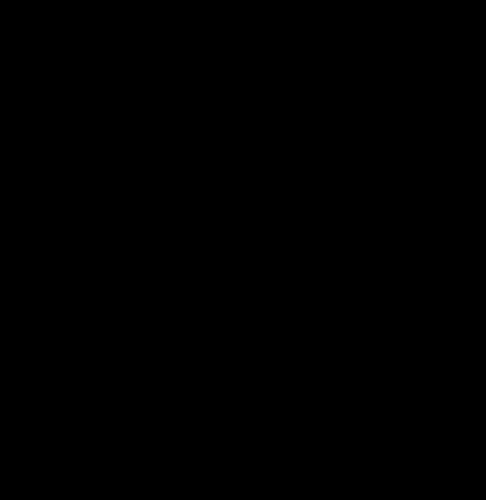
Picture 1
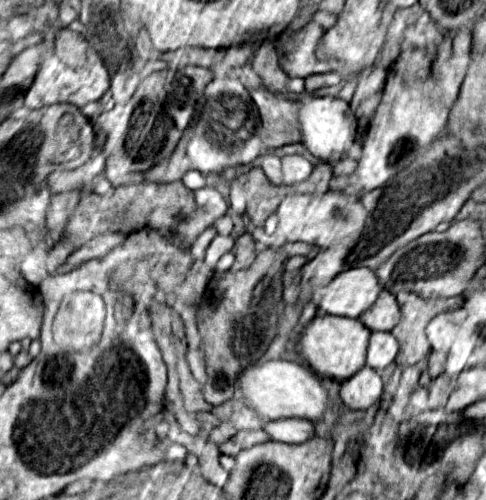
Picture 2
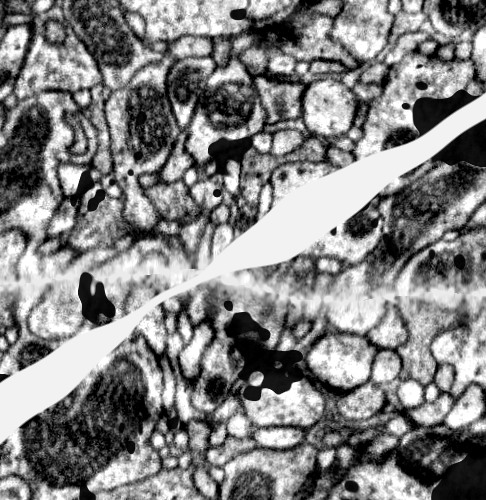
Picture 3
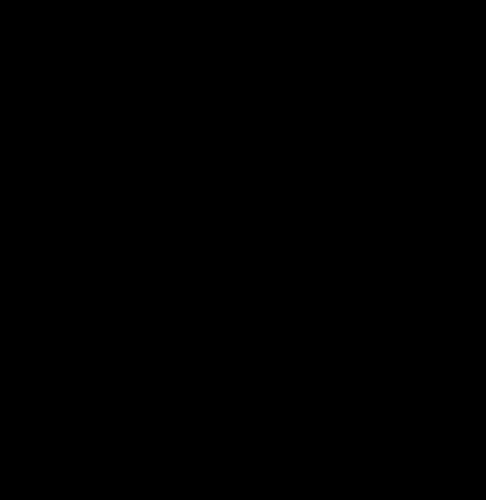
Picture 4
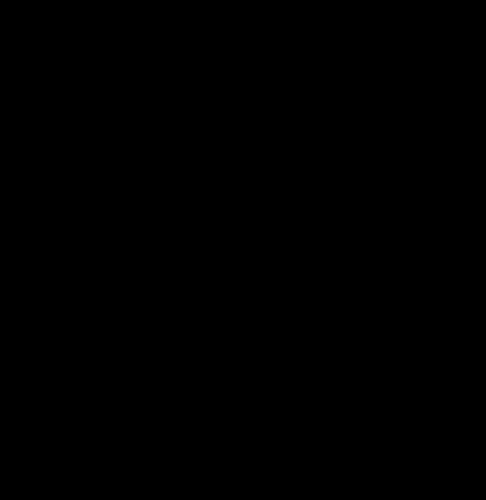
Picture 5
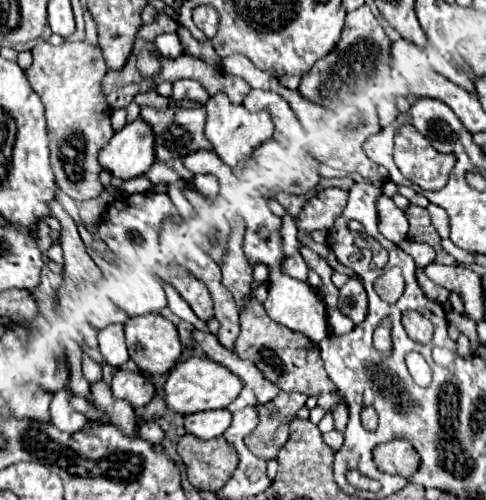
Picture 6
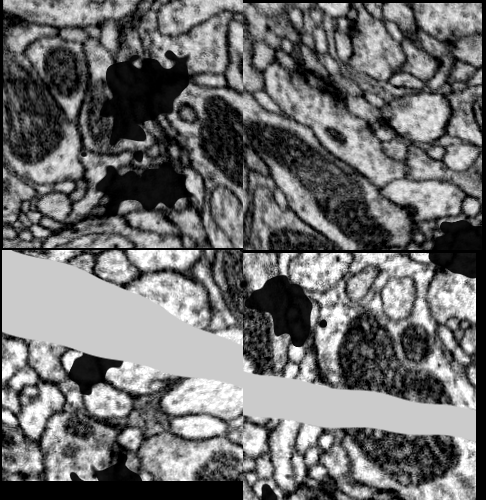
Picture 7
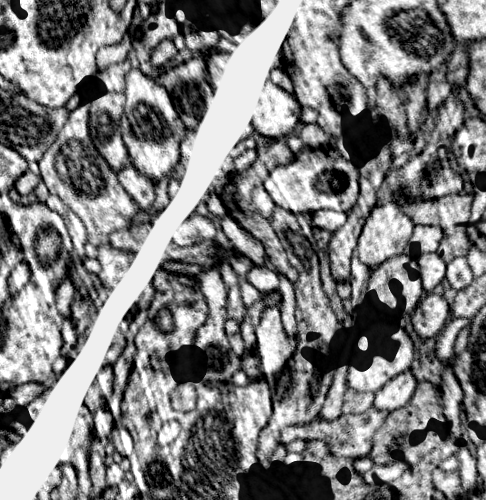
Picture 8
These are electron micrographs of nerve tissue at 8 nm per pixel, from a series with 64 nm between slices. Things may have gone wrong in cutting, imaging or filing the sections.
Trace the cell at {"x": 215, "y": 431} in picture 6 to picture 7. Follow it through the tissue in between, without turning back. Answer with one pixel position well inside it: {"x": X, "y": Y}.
{"x": 201, "y": 427}

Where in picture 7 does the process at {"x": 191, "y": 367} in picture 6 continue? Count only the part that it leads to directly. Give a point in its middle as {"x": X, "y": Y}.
{"x": 213, "y": 390}

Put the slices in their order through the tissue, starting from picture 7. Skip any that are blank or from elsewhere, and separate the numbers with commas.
7, 2, 3, 8, 6

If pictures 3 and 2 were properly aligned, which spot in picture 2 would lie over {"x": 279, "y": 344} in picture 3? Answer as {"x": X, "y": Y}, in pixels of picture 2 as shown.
{"x": 275, "y": 333}

